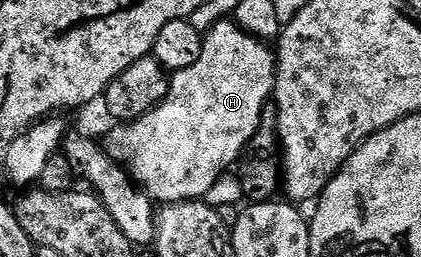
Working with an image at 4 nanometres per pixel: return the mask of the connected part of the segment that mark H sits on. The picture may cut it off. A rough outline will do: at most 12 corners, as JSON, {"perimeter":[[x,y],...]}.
{"perimeter":[[234,20],[107,153],[152,202],[203,199],[275,92]]}

